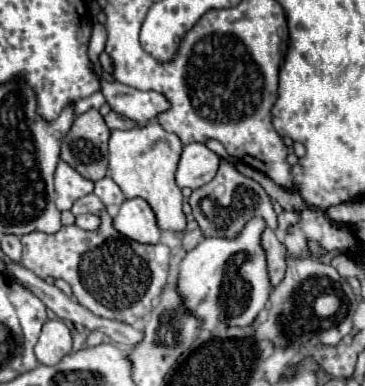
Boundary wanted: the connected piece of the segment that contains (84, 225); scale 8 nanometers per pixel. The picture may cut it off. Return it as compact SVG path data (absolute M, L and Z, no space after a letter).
M80 214L76 216L76 226L82 230L96 230L100 226L100 218L94 214Z

